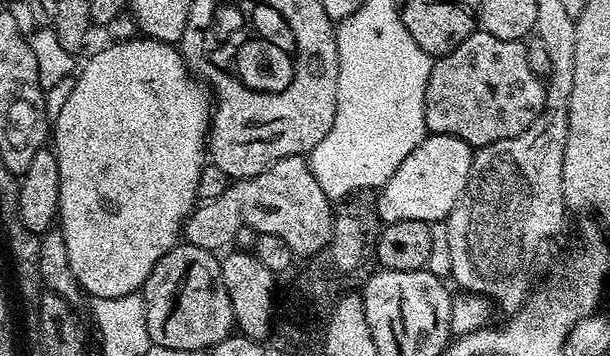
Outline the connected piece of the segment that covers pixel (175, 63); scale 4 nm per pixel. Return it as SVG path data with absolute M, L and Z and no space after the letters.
M133 38L122 42L112 42L109 48L96 52L79 69L70 96L62 107L62 112L54 119L54 151L60 175L60 211L58 227L66 238L66 254L70 254L70 270L74 270L81 289L89 297L118 298L119 295L139 293L148 280L152 267L164 257L181 239L185 220L193 208L197 207L198 176L206 163L206 141L212 119L213 101L207 87L190 71L176 44L161 40Z

